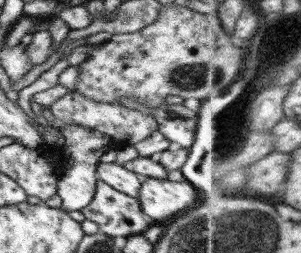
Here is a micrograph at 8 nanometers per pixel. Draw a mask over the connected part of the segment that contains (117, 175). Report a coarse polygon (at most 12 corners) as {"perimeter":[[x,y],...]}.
{"perimeter":[[100,163],[97,178],[137,197],[143,178],[115,163]]}

